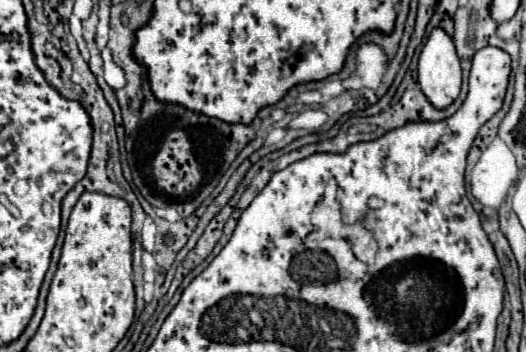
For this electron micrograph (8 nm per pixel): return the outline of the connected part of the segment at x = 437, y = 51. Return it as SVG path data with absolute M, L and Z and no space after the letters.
M434 28L418 56L418 82L436 108L450 106L460 94L460 58L452 38Z

